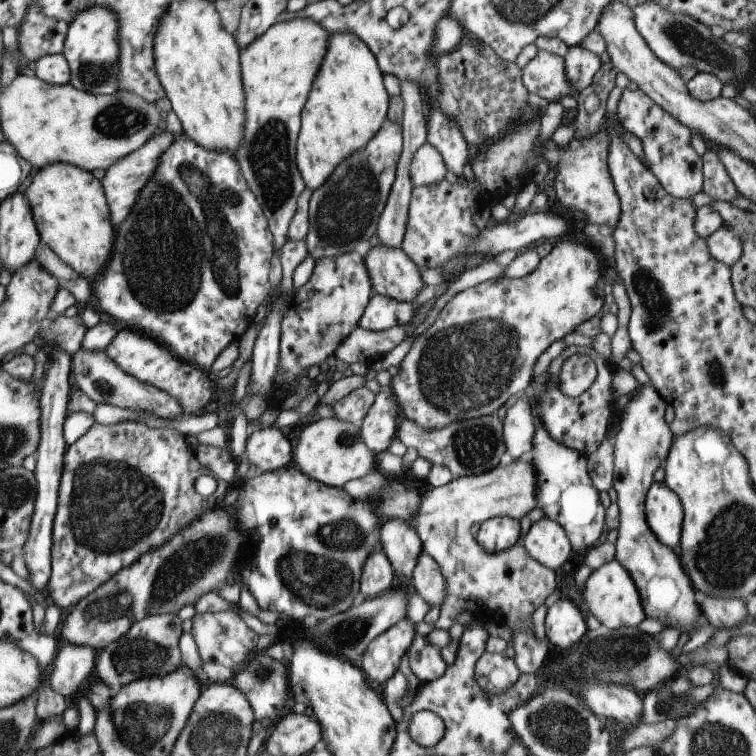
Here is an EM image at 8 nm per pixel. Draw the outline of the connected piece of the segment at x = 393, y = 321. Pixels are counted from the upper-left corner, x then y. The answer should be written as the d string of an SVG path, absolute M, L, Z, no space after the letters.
M374 293L359 320L359 327L368 331L385 331L398 325L409 325L414 318L414 306Z

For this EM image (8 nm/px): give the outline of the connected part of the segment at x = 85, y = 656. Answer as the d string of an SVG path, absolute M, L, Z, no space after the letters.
M66 644L56 653L54 665L49 670L52 690L64 698L76 695L95 666L96 652L90 646Z

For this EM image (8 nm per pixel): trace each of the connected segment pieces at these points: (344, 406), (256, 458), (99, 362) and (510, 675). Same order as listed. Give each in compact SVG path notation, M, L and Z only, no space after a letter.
M366 385L360 386L332 406L334 417L352 422L352 424L359 424L374 404L375 398L376 394Z
M261 428L246 437L248 462L254 464L259 473L292 465L292 446L280 428Z
M80 348L71 357L71 369L78 389L82 390L95 403L109 404L142 412L152 412L162 418L174 418L174 416L184 413L180 402L176 398L172 398L164 390L157 389L155 386L145 382L140 382L138 378L126 374L108 358L105 350L86 352L86 350Z
M485 651L475 666L475 678L478 686L491 695L502 694L519 679L520 670L513 658L504 653Z

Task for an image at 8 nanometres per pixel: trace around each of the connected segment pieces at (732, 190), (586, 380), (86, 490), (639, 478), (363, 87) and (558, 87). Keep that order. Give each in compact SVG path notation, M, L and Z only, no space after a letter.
M709 147L701 157L703 162L703 186L702 191L716 201L727 203L734 202L739 192L734 186L730 174L726 170L716 148Z
M572 354L562 365L558 390L568 398L580 396L594 384L596 377L597 366L591 356Z
M127 420L110 426L96 422L68 446L52 526L51 574L45 592L52 604L62 610L76 606L116 572L132 566L142 554L164 546L191 522L196 522L196 518L221 503L227 495L228 483L218 480L216 491L204 497L194 486L202 475L211 476L211 473L196 460L195 451L186 445L184 435L168 428L148 428L142 422Z
M653 385L639 386L630 402L622 410L620 431L613 442L613 484L619 506L618 537L615 543L615 559L631 574L640 591L646 618L660 620L666 628L679 629L686 638L702 616L698 602L698 590L692 588L682 564L676 556L677 550L664 546L650 530L646 522L645 498L654 480L654 472L662 465L675 436L664 419L667 402Z
M335 32L328 40L328 54L316 74L310 96L302 109L301 126L297 142L297 167L302 180L310 190L318 190L328 182L326 178L332 174L338 162L344 162L348 156L364 150L364 146L376 136L376 132L386 122L389 107L388 91L383 83L383 72L380 70L375 54L356 36L350 32Z
M538 50L536 56L521 68L521 78L526 90L549 102L562 100L564 96L576 98L572 84L566 78L564 57Z

